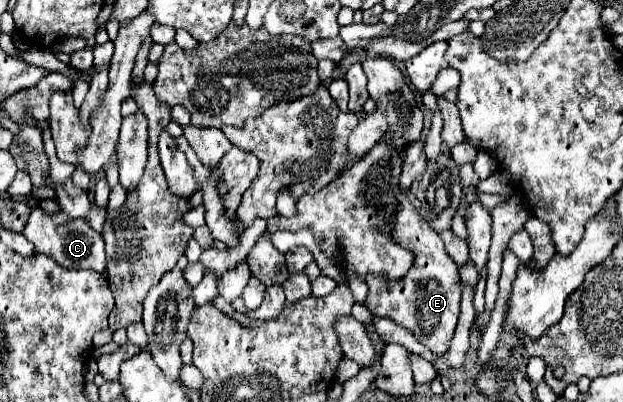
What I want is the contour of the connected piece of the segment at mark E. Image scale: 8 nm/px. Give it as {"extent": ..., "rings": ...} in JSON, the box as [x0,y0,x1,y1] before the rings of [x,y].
{"extent":[366,193,460,355],"rings":[[[400,193],[400,211],[394,221],[394,239],[414,253],[414,265],[400,281],[368,275],[366,307],[376,317],[390,317],[398,325],[410,329],[432,353],[444,355],[452,341],[460,313],[460,277],[458,267],[446,253],[440,235],[420,217],[420,201],[412,193]]]}

